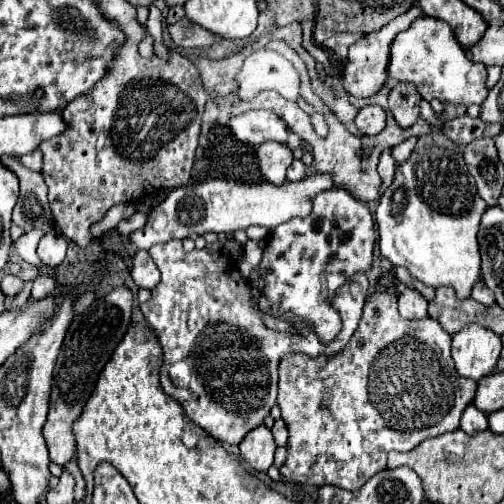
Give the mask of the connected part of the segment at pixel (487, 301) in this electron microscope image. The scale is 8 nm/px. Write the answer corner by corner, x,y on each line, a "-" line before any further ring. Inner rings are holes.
485,283
477,285
477,289
471,293
471,297
473,297
475,301
479,301
479,303
487,305
487,307
495,305
495,295
493,295
493,293
487,289
487,285
485,285

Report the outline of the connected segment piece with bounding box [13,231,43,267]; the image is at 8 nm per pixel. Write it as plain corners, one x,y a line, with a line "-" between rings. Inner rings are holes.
31,231
31,233
27,233
27,235
21,235
21,239
17,239
15,243
13,243
13,251
17,253
17,255
21,255
21,259
23,261
27,261
27,263
31,263
31,265
35,265
35,267
41,267
41,261
37,259
37,253
35,253
35,249
37,249
37,241
41,239
41,231

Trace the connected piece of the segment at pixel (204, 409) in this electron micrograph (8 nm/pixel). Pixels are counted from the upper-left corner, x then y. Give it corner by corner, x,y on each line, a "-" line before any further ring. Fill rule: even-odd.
175,239
153,245
149,255
161,271
161,281
151,289
151,297
141,305
141,311
147,323
157,331
163,347
161,385
165,393
183,405
195,425
227,445
239,445
251,429
263,425
263,419
277,401
277,367
285,353
297,351
319,357
327,349
331,355
345,349
359,325
367,295
365,275
355,277
337,291
339,295
333,301
341,313
343,327
331,347
323,347
317,337
299,323
295,327
303,331
303,337
267,329
257,311
249,305
251,287
247,289
235,263
223,257
223,253
211,253
207,249
187,253
181,241
-
177,361
185,361
191,367
191,383
185,389
177,389
169,379
169,367

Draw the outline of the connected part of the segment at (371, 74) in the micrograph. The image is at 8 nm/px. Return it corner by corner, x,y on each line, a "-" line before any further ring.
413,6
406,13
385,25
383,29
361,37
357,43
353,43
349,47
349,57
347,57
347,63
345,63
345,67
341,71
341,81
343,81
343,87
347,89
349,95
353,95
353,97
371,97
371,95
375,95
379,91
379,87
383,87
383,83
387,81
387,63
389,63
391,41
397,37
398,33
407,30
411,23
421,14
421,9

